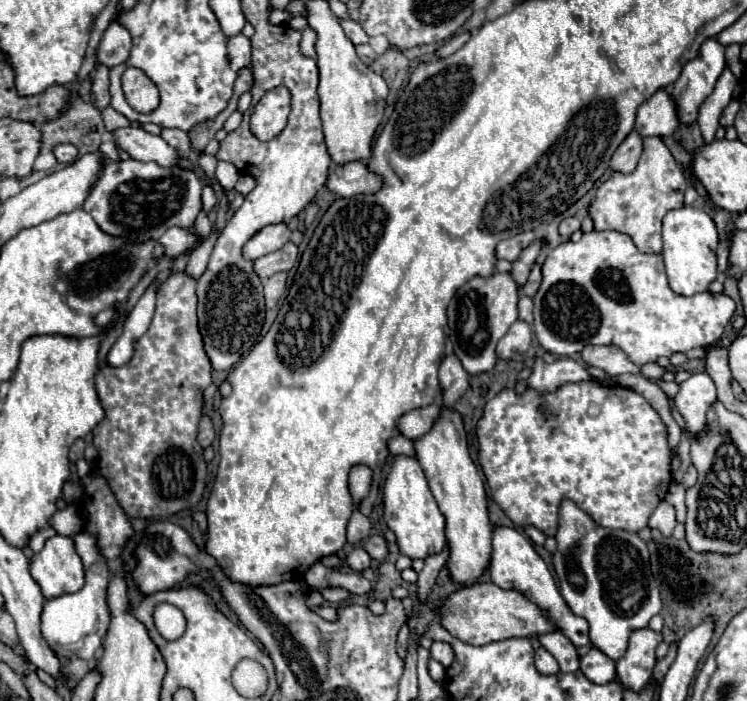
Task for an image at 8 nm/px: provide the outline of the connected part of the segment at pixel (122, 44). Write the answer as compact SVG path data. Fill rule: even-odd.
M111 22L95 50L95 62L113 68L117 64L123 64L129 58L129 50L131 50L129 32L121 24Z

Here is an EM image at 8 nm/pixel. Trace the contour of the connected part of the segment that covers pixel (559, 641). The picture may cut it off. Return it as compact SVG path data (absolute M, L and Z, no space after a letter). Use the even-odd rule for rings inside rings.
M559 630L537 634L537 638L541 638L543 648L547 648L555 656L555 660L561 666L561 672L577 672L579 670L577 648Z

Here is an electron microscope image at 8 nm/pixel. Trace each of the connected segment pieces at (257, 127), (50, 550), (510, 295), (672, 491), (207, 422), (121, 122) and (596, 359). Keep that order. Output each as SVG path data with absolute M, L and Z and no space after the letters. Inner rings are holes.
M279 86L259 100L251 116L251 130L259 140L271 140L283 130L289 116L289 98L289 90Z
M49 538L43 550L31 560L31 576L41 586L45 598L81 590L85 584L85 572L83 562L75 552L73 538Z
M495 272L489 278L471 278L465 286L461 286L447 308L451 342L453 350L463 362L463 368L469 374L481 374L495 366L497 354L495 346L499 338L505 336L509 326L517 320L517 300L519 300L519 284L513 280L511 272Z
M673 480L671 486L669 486L669 490L667 490L665 500L675 506L675 510L677 510L677 522L685 522L685 502L683 502L683 498L685 498L685 488L681 486L681 482Z
M203 416L201 422L199 422L199 434L197 434L197 440L203 448L211 446L213 440L215 440L215 430L213 430L213 422L209 416Z
M107 106L107 108L103 110L103 120L105 120L105 128L107 128L109 132L115 130L115 128L121 128L121 126L127 126L127 124L129 124L129 120L123 118L123 114L119 114L119 112L113 110L111 106Z
M585 346L581 350L581 358L587 366L605 370L608 377L641 372L641 368L629 362L629 358L615 346Z

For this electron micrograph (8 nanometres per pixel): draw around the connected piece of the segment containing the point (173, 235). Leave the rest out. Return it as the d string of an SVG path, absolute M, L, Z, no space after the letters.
M169 228L161 236L159 242L165 246L165 256L177 258L185 248L191 248L195 240L197 240L197 236L195 234L187 234L185 228Z

